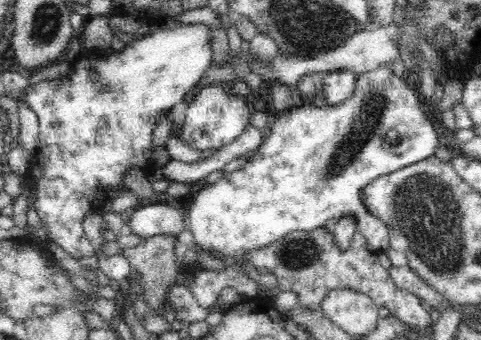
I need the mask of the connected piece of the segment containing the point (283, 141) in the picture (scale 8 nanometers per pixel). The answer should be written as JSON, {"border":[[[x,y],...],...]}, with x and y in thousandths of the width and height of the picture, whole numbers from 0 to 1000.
{"border":[[[811,200],[751,209],[740,224],[730,288],[699,315],[659,318],[647,303],[593,326],[570,353],[561,400],[547,412],[536,447],[499,500],[466,509],[457,529],[410,562],[389,624],[395,682],[416,729],[437,735],[445,753],[478,753],[511,776],[503,759],[507,741],[536,741],[611,676],[653,676],[676,668],[686,644],[732,635],[742,641],[742,679],[771,729],[813,738],[802,662],[765,621],[763,600],[753,597],[748,562],[784,524],[902,462],[911,388],[902,382],[902,365],[886,353],[890,341],[877,329],[873,282],[836,224],[819,224]]]}

